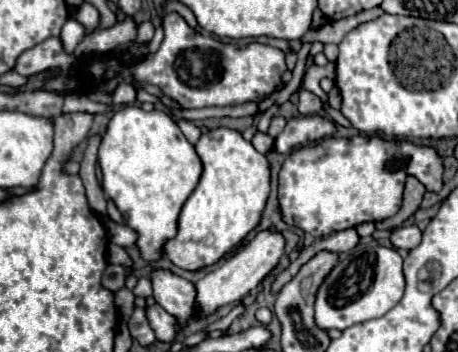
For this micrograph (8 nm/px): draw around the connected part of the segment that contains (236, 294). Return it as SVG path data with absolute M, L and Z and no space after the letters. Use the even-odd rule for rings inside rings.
M273 228L259 230L237 254L227 260L221 260L211 272L207 272L195 286L197 286L197 308L201 316L213 314L217 308L241 300L249 290L253 290L281 260L285 252L285 236Z

